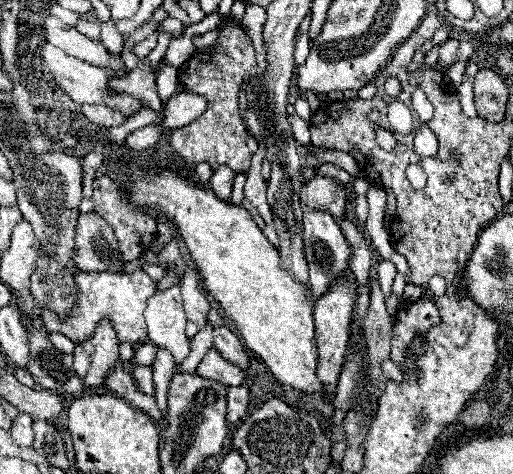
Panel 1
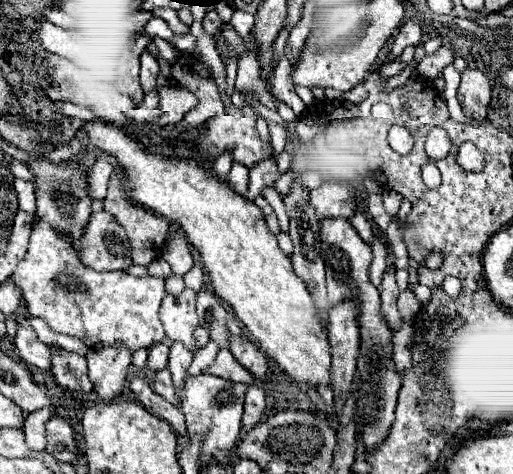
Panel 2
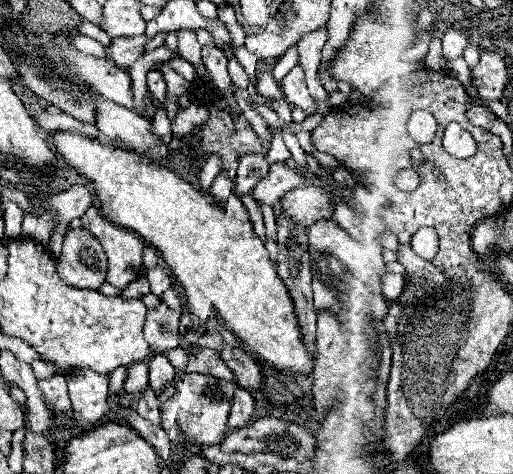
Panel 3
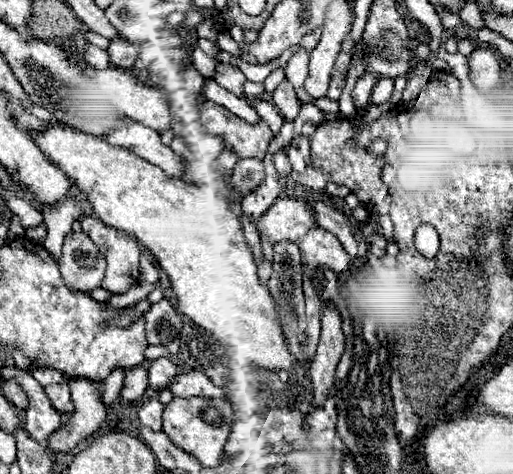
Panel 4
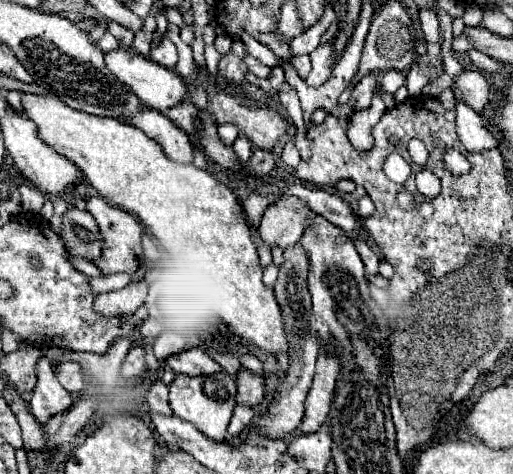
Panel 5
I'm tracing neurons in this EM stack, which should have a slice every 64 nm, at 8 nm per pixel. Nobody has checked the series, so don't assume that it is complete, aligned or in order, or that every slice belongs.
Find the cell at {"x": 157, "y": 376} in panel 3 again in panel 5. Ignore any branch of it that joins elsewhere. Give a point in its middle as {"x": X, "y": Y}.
{"x": 168, "y": 343}

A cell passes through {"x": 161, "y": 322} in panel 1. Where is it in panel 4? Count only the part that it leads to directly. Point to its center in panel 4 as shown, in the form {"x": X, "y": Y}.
{"x": 163, "y": 325}

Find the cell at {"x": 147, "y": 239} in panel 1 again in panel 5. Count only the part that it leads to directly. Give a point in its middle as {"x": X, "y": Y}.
{"x": 122, "y": 236}

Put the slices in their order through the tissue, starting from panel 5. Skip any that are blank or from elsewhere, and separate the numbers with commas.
5, 4, 3, 2, 1

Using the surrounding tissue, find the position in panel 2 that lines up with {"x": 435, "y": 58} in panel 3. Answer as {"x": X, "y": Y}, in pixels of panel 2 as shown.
{"x": 416, "y": 76}

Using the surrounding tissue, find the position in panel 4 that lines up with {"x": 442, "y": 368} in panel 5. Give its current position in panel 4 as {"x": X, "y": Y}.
{"x": 446, "y": 345}

